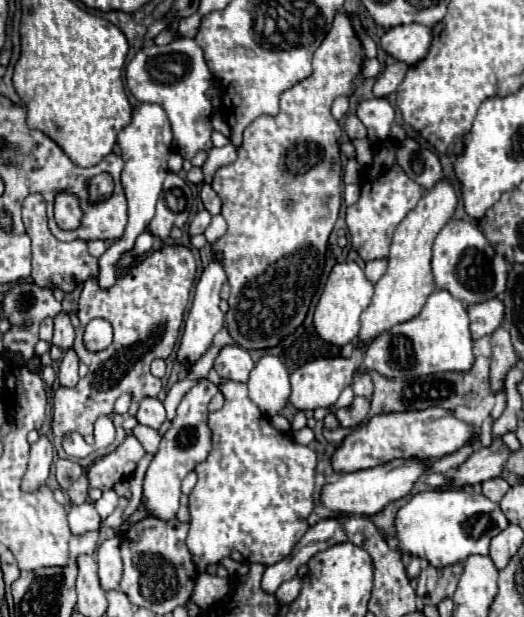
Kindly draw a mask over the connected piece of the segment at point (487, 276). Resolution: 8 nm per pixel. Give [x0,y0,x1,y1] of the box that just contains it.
[431,219,507,303]

